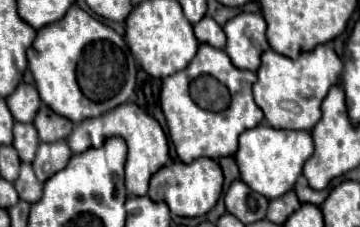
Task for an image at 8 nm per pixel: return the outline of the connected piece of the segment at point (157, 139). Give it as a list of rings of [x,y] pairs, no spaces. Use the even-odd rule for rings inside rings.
[[[127,101],[119,107],[115,107],[113,111],[107,111],[99,117],[91,117],[85,119],[81,123],[77,123],[71,131],[71,135],[67,137],[67,143],[71,147],[73,153],[85,151],[87,147],[99,147],[107,137],[111,135],[119,135],[125,139],[129,153],[127,153],[127,163],[125,163],[125,185],[127,191],[131,195],[145,195],[149,189],[149,179],[151,175],[163,167],[169,159],[169,145],[167,145],[167,137],[161,129],[161,125],[155,121],[155,117],[151,117],[147,111],[143,111],[137,103]]]

